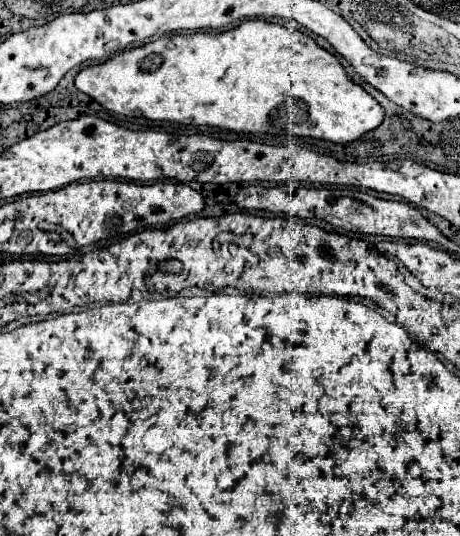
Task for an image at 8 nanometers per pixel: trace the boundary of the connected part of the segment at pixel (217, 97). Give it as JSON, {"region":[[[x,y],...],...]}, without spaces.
{"region":[[[251,19],[243,21],[239,27],[225,31],[225,33],[193,33],[193,35],[173,35],[173,37],[161,37],[157,41],[145,43],[143,47],[123,51],[115,55],[109,61],[89,65],[81,69],[75,77],[75,87],[95,99],[99,105],[105,109],[119,113],[119,115],[129,115],[129,117],[147,117],[147,119],[157,119],[157,121],[175,121],[175,123],[195,123],[195,125],[211,125],[211,127],[221,127],[221,129],[231,129],[231,131],[241,131],[241,133],[283,133],[283,135],[299,135],[299,137],[315,137],[315,139],[325,139],[333,143],[351,143],[357,141],[361,135],[367,131],[377,129],[383,123],[385,111],[383,107],[355,81],[349,79],[347,71],[337,63],[337,57],[319,47],[311,37],[307,37],[301,31],[289,31],[287,27],[279,23],[269,23],[263,19]]]}

